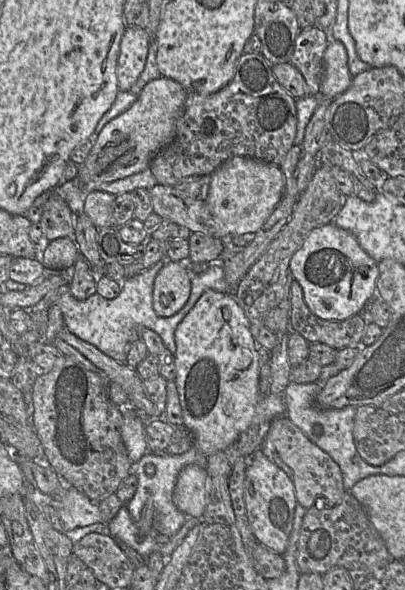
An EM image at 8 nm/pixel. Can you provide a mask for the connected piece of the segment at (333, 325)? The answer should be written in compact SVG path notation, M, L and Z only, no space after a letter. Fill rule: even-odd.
M293 280L291 285L291 328L310 344L320 342L336 350L360 347L368 322L362 313L343 321L319 318L307 306L300 284Z

